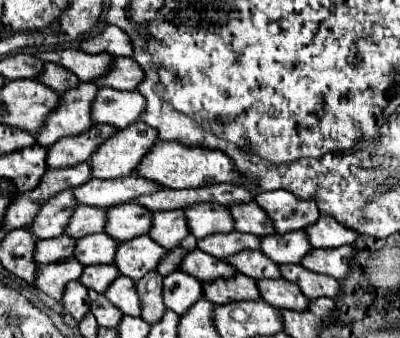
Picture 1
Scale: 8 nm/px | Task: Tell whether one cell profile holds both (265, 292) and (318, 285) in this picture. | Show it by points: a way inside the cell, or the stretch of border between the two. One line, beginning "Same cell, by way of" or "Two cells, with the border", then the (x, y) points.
Two cells, with the border (281, 277), (288, 282), (296, 284), (302, 291), (302, 294), (309, 298), (309, 300)

